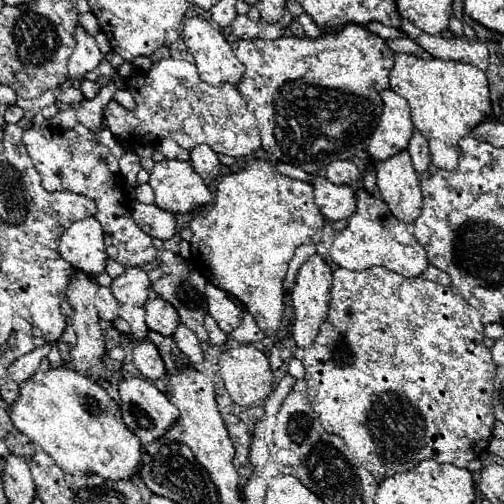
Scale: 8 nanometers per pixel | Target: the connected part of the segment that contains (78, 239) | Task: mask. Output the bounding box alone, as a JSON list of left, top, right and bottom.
[59,217,107,275]

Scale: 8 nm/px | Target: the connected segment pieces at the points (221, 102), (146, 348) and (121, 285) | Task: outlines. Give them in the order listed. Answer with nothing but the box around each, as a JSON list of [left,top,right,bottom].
[[105,59,261,158],[131,341,165,379],[109,267,149,307]]

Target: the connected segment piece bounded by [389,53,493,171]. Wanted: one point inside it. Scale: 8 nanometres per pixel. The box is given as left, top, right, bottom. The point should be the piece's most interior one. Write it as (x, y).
(448, 98)

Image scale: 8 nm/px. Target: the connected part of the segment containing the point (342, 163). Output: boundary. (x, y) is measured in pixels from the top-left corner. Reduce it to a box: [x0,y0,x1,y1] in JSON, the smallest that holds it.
[325,159,359,183]

